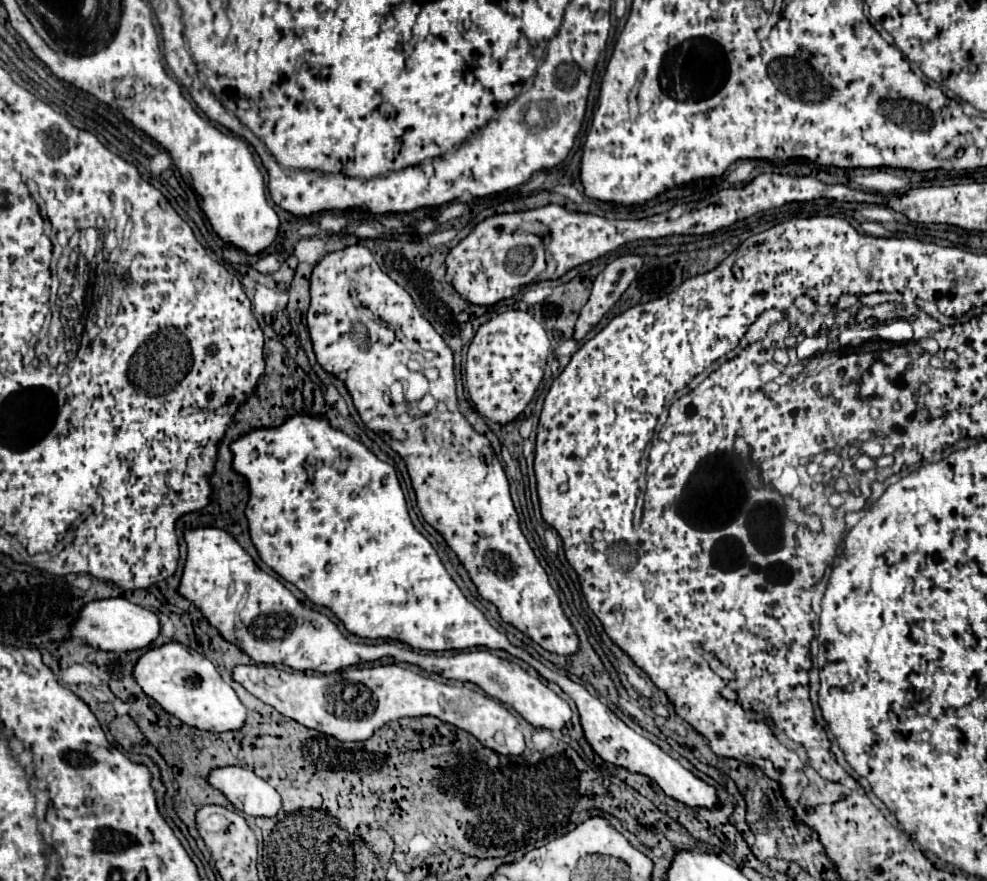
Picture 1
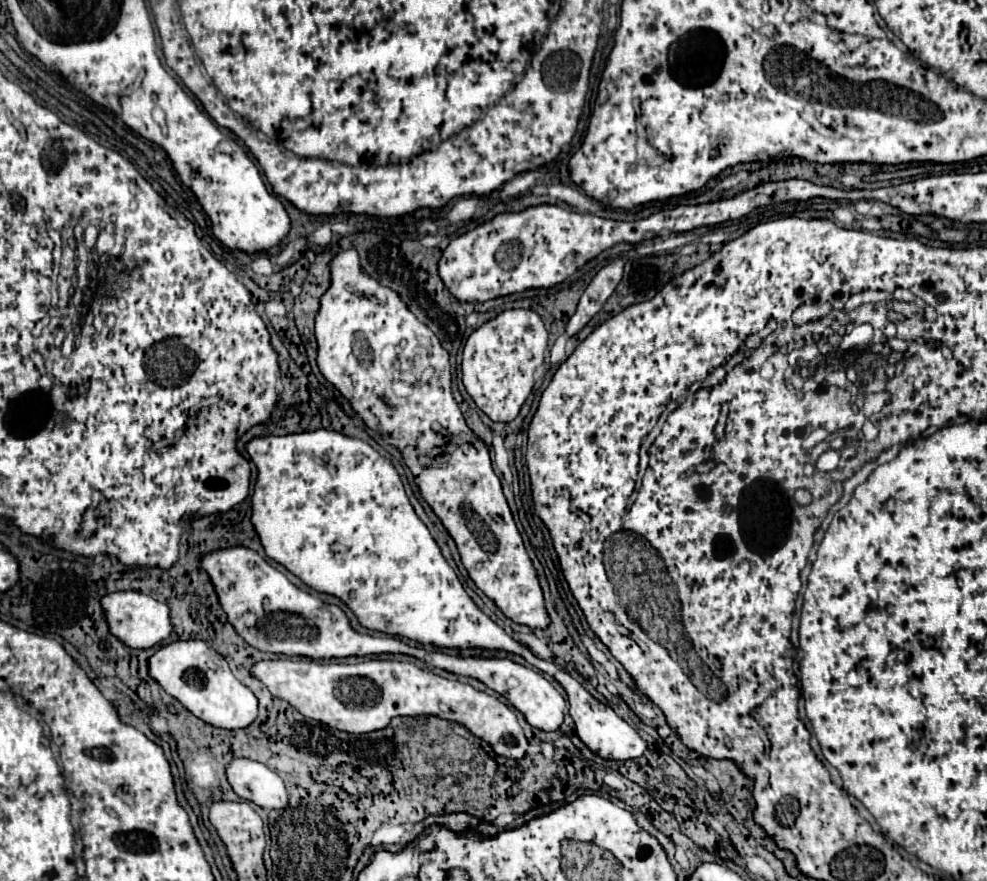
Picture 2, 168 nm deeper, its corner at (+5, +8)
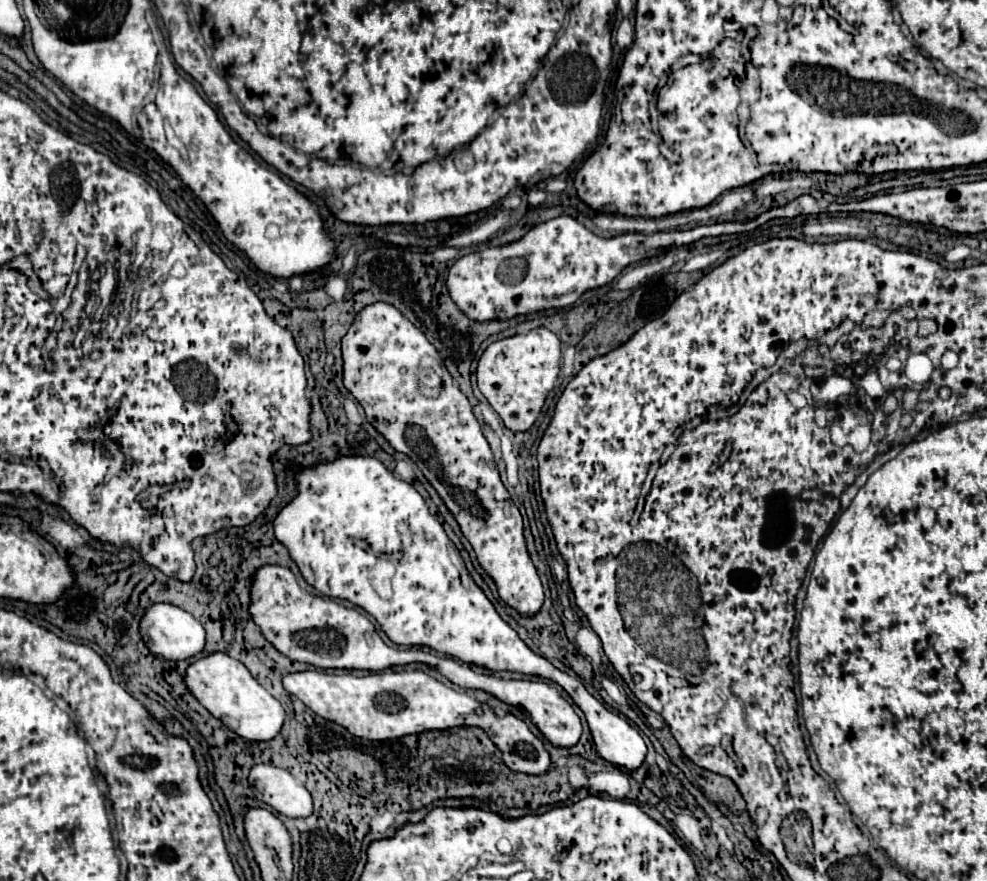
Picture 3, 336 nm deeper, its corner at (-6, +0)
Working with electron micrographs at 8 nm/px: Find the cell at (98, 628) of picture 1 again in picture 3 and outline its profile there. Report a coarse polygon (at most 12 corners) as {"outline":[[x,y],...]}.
{"outline":[[152,605],[140,633],[170,661],[198,655],[206,631],[184,609]]}

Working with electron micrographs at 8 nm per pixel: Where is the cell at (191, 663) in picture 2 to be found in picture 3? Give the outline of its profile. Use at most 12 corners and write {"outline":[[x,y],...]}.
{"outline":[[212,653],[186,685],[248,741],[270,741],[286,717],[240,661]]}

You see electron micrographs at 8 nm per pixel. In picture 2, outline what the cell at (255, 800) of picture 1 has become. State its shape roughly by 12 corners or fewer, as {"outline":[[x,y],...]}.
{"outline":[[233,759],[233,791],[263,809],[285,809],[277,773],[251,759]]}

